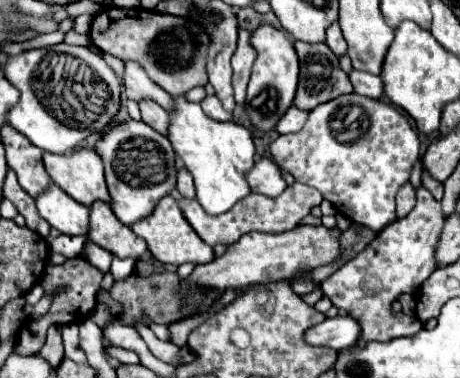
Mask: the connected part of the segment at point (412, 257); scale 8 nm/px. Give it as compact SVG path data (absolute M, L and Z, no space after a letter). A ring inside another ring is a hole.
M416 189L416 207L404 217L384 227L378 237L364 247L354 259L346 261L334 275L322 281L322 291L328 295L332 305L348 311L362 325L362 335L356 341L364 347L368 341L390 341L390 337L412 337L422 325L416 317L394 313L392 303L402 293L414 293L436 269L434 253L436 241L442 233L444 217L440 203L430 195L428 189Z

